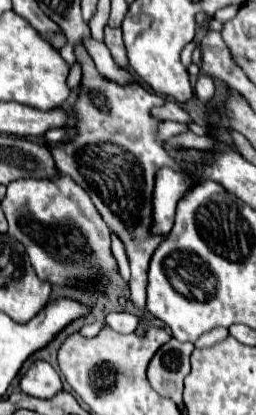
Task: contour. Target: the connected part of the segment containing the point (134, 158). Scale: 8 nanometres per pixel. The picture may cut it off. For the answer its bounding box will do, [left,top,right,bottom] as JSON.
[57,46,181,308]

